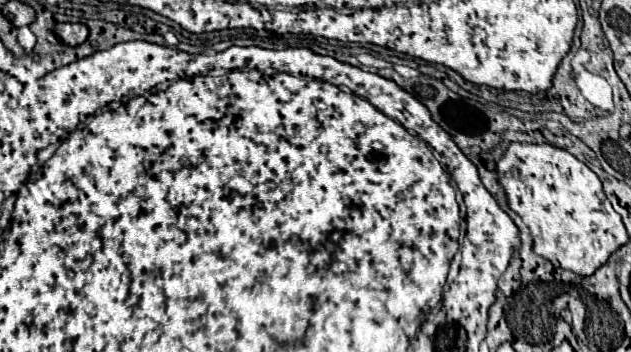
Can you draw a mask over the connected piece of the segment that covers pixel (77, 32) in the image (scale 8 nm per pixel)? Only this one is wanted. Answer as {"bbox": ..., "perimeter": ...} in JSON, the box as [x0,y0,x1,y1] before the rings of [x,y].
{"bbox":[55,24,89,46],"perimeter":[[[57,24],[55,32],[69,46],[79,46],[89,38],[89,28],[85,24]]]}

